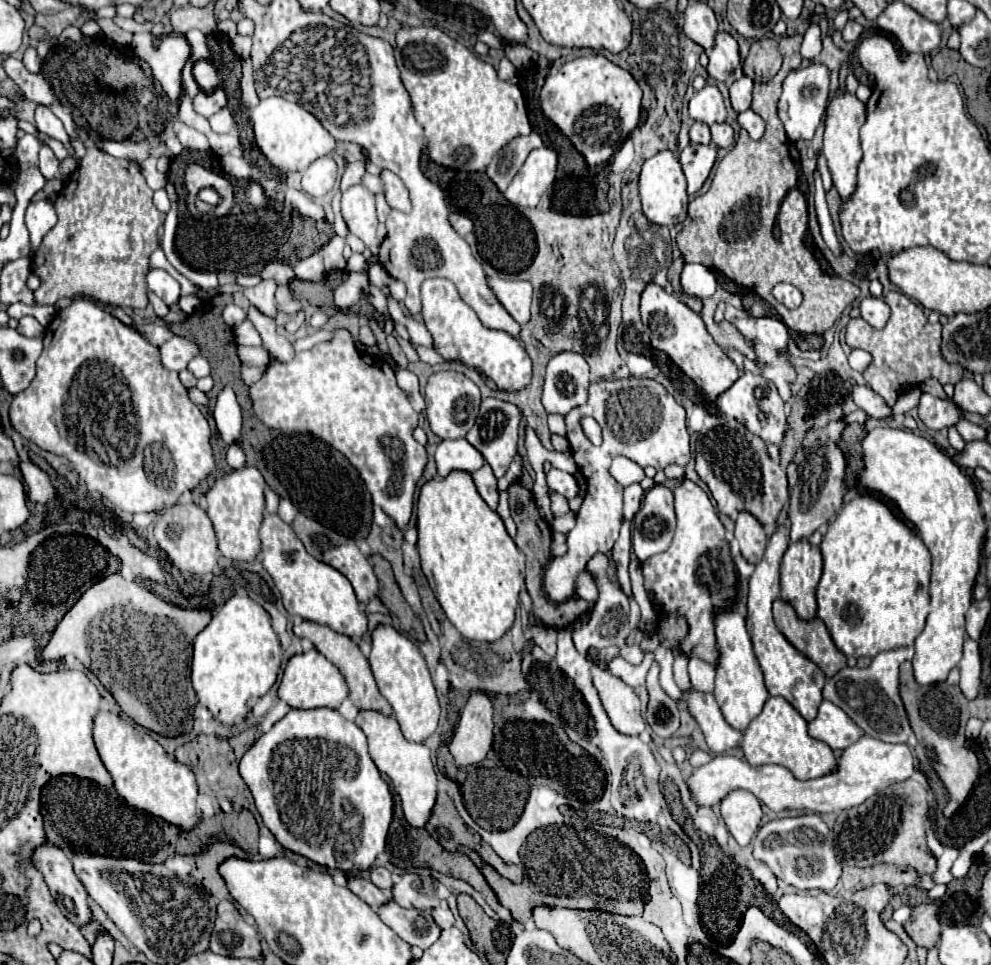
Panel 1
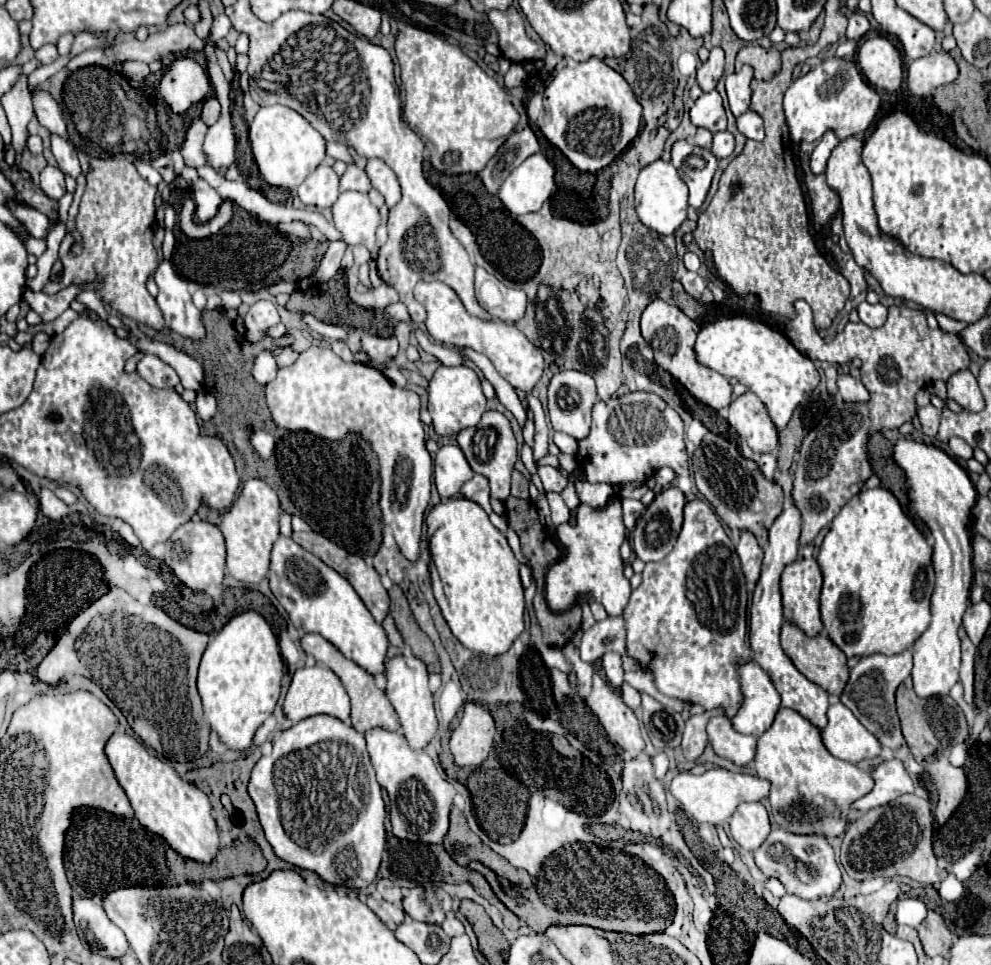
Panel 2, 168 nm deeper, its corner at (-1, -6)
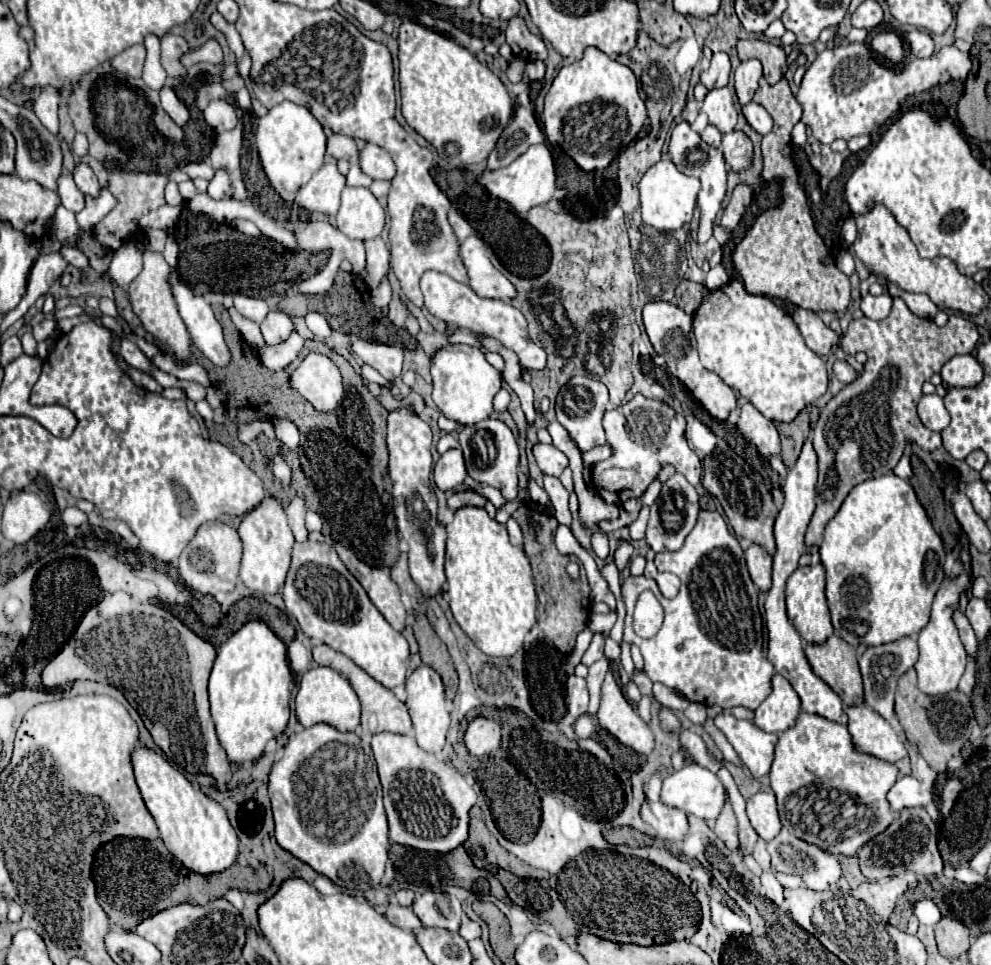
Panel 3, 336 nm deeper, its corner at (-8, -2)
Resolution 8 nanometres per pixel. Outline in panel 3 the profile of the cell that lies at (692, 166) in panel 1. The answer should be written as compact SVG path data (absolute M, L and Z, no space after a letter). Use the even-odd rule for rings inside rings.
M680 122L676 124L676 128L672 130L672 138L670 138L670 156L676 164L676 168L682 174L694 176L702 182L702 188L698 192L698 208L700 208L700 230L698 230L698 244L704 244L710 236L712 236L712 220L724 200L726 194L726 162L724 156L718 148L712 148L710 144L702 142L702 138L688 126L688 122Z

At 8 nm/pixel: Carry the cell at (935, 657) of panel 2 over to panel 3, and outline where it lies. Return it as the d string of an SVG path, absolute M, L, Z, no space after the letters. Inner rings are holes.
M964 568L960 576L946 576L944 578L944 582L942 582L942 586L940 586L936 598L934 598L934 604L932 604L930 624L918 636L920 658L914 664L914 668L918 672L918 688L924 694L938 696L938 694L948 694L948 692L956 690L958 680L962 678L962 674L966 670L966 650L960 642L960 636L956 632L956 624L954 624L952 616L954 616L954 610L960 604L960 596L970 586L970 580L972 580L972 576L970 576L968 568Z

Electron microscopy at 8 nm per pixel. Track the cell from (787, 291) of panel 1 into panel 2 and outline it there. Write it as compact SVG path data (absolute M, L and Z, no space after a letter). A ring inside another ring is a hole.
M797 300L793 308L795 318L789 320L784 328L795 348L811 360L831 364L845 364L859 356L863 362L861 380L871 396L869 402L835 400L833 408L827 412L829 416L825 414L825 418L821 418L799 448L793 500L803 518L799 544L807 546L815 540L821 528L831 524L841 506L853 498L873 474L867 456L869 438L883 428L895 430L901 424L911 422L915 416L917 390L937 379L946 382L953 372L969 368L969 354L957 334L943 332L941 328L931 330L925 316L915 308L889 306L889 318L881 328L869 328L863 322L849 322L831 344L827 344L815 329L813 314L809 312L811 308L805 300Z

